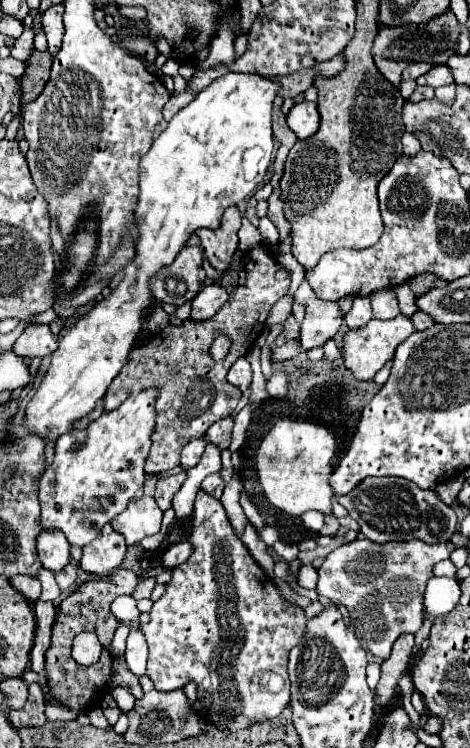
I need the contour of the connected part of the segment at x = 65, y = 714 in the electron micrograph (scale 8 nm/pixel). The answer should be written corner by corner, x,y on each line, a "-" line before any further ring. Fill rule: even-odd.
49,700
47,702
47,708
45,708
45,714
48,720
57,721
57,720
76,720
78,717
77,712
71,712
67,710
65,706
59,706
55,700

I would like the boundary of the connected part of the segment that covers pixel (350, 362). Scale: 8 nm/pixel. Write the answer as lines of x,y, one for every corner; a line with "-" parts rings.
399,314
393,320
375,320
373,318
365,328
361,328
361,330
349,330
345,334
345,340
343,340
343,356
345,356
347,370
353,372
355,380
373,380
373,376
389,360
393,360
397,346
405,338
409,338
413,332
415,332
413,322
407,316
403,316
403,314

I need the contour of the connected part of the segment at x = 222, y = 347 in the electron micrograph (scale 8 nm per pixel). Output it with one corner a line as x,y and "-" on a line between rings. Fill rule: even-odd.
219,334
215,340
213,340
213,344
211,344
211,348
209,348
209,354
211,354
211,358
215,360
215,362
221,362
225,356
227,356
227,350
231,348
231,342
229,342
229,338
225,338
223,334

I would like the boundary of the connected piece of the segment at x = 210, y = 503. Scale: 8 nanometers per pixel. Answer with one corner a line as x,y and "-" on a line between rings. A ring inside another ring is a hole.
199,490
195,498
195,512
189,526
187,540
193,546
191,558
183,566
175,566
165,594
153,602
149,612
151,620
143,626
143,634
149,644
147,676
155,690
171,692
183,688
187,682
197,684
201,706
207,710
207,718
219,730
239,732
255,722
277,718
289,704
289,676
287,658
295,642
305,632
305,612
301,606
287,602
271,578
261,566
247,554
233,528
227,524
225,508
217,498
-
271,674
281,676
283,686
273,692
269,686

